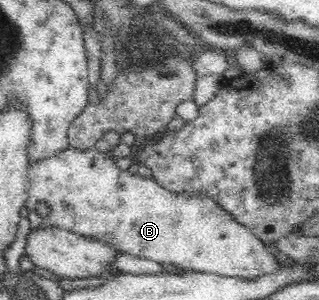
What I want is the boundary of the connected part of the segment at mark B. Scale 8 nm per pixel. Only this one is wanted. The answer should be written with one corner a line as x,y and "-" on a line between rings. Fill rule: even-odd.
69,145
52,157
35,161
28,171
28,180
30,189
25,207
29,213
30,231
36,231
38,227
56,227
106,242
119,252
130,253
134,257
152,259
160,264
172,263
185,272
217,273
226,277
254,279
276,273
280,263
285,261
256,237
249,227
238,223
224,208
218,206
210,195
168,191
153,178
144,178
134,170
122,170
95,147
80,150
-
38,203
49,206
47,217
37,213

